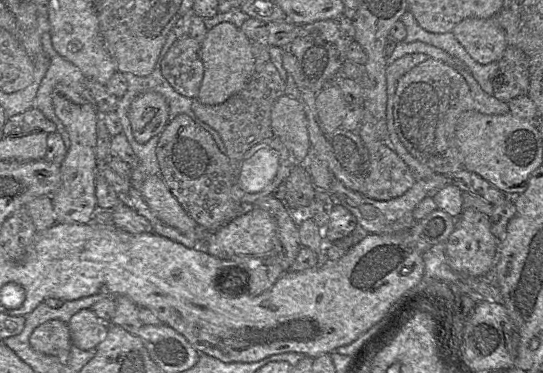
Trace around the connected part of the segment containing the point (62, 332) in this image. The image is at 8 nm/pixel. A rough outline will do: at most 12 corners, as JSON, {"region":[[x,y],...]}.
{"region":[[49,320],[36,327],[29,344],[50,356],[68,356],[67,324]]}

